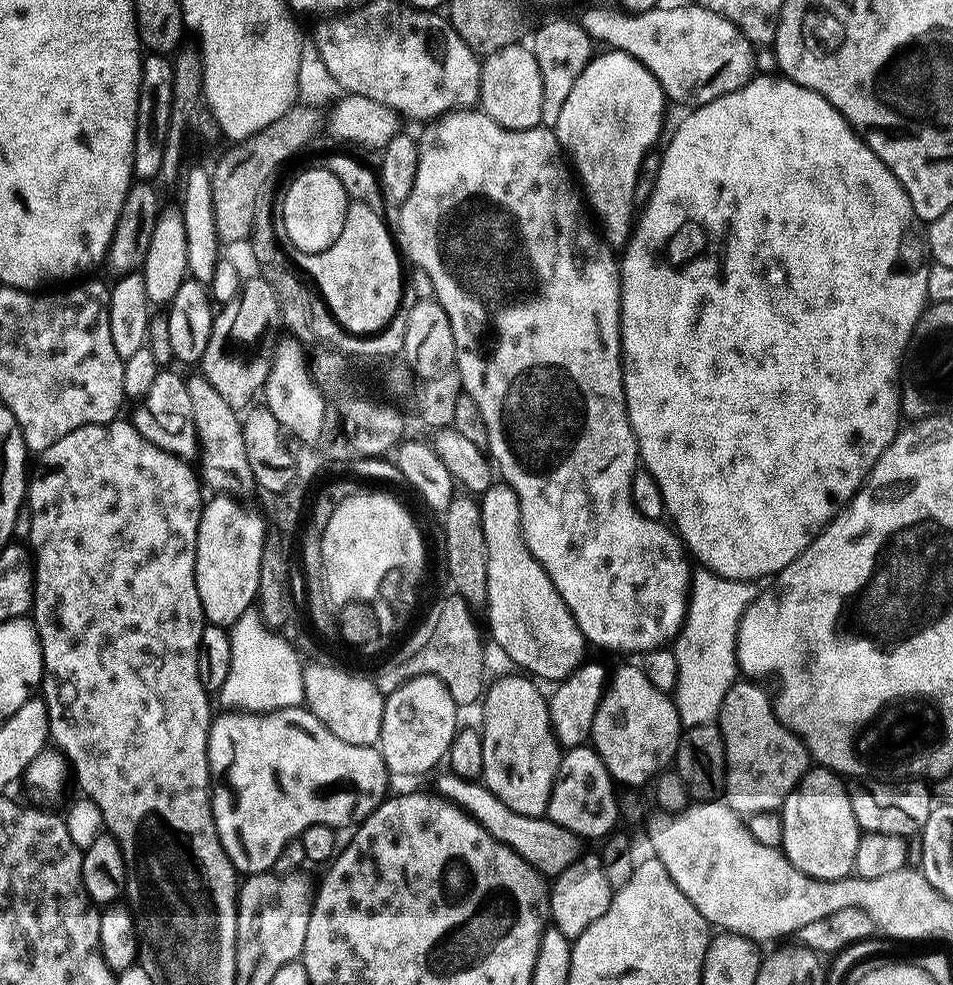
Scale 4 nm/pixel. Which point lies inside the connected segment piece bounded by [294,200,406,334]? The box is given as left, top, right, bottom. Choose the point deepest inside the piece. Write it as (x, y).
(358, 277)

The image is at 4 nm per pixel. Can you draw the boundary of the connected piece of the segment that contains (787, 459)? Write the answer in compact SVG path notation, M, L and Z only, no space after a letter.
M768 74L763 77L764 84L758 79L751 79L738 90L726 94L722 98L714 98L714 102L702 104L691 109L692 112L676 128L672 137L669 135L668 149L660 156L660 169L656 184L656 193L649 198L648 205L643 207L642 213L635 221L632 229L632 239L628 241L619 259L620 266L620 351L624 361L624 393L626 394L626 406L628 417L632 423L632 429L636 435L636 444L640 448L640 460L643 467L650 474L654 474L654 482L658 482L658 490L662 490L664 510L671 527L678 533L681 541L686 545L687 551L700 559L699 563L716 572L727 580L742 580L745 582L760 582L763 576L775 577L806 546L810 546L817 532L823 530L838 513L840 509L860 491L865 478L870 470L878 462L878 458L890 446L890 442L901 431L902 413L900 411L900 385L898 383L902 375L902 361L908 351L908 343L912 337L912 331L917 321L920 320L926 305L929 303L926 294L926 274L929 261L926 259L926 240L916 231L921 231L921 221L916 219L914 206L910 206L910 198L894 178L894 174L870 150L870 146L861 136L852 129L852 125L826 98L822 98L817 92L806 90L806 86L798 86L793 80L789 80L780 74Z

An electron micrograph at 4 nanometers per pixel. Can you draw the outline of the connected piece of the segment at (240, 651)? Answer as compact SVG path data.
M249 610L246 614L242 614L242 618L238 618L238 622L232 625L230 629L230 674L226 674L226 682L222 682L218 699L220 699L221 706L224 707L221 709L235 710L240 714L265 714L275 712L277 708L294 708L304 704L304 664L302 663L302 656L287 639L265 627L259 611Z

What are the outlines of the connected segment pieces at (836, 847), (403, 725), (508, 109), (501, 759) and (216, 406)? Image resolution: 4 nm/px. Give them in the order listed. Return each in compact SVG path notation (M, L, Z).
M816 766L805 772L800 785L784 799L779 817L782 822L780 842L783 854L802 874L814 880L841 880L853 875L854 854L858 851L862 830L854 818L845 781L831 768Z
M431 674L413 676L397 685L384 701L382 730L378 745L391 775L416 776L430 771L447 757L459 725L458 706L449 688Z
M519 42L507 44L494 54L483 57L480 65L480 99L479 105L482 111L494 122L498 122L504 128L522 130L523 128L541 127L542 118L542 74L538 70L538 62L534 58L531 47L524 48Z
M516 675L520 676L500 676L493 684L491 681L482 697L484 721L478 724L482 738L482 782L510 810L544 816L560 769L562 747L552 729L549 701L540 693L541 685L527 675Z
M203 374L192 377L189 375L185 379L184 385L190 394L190 406L194 410L196 434L202 443L205 474L210 479L224 484L227 480L234 479L235 476L250 473L250 462L246 458L246 442L242 438L244 426L237 409L228 405L226 398L222 398L222 394L218 394L218 390Z

